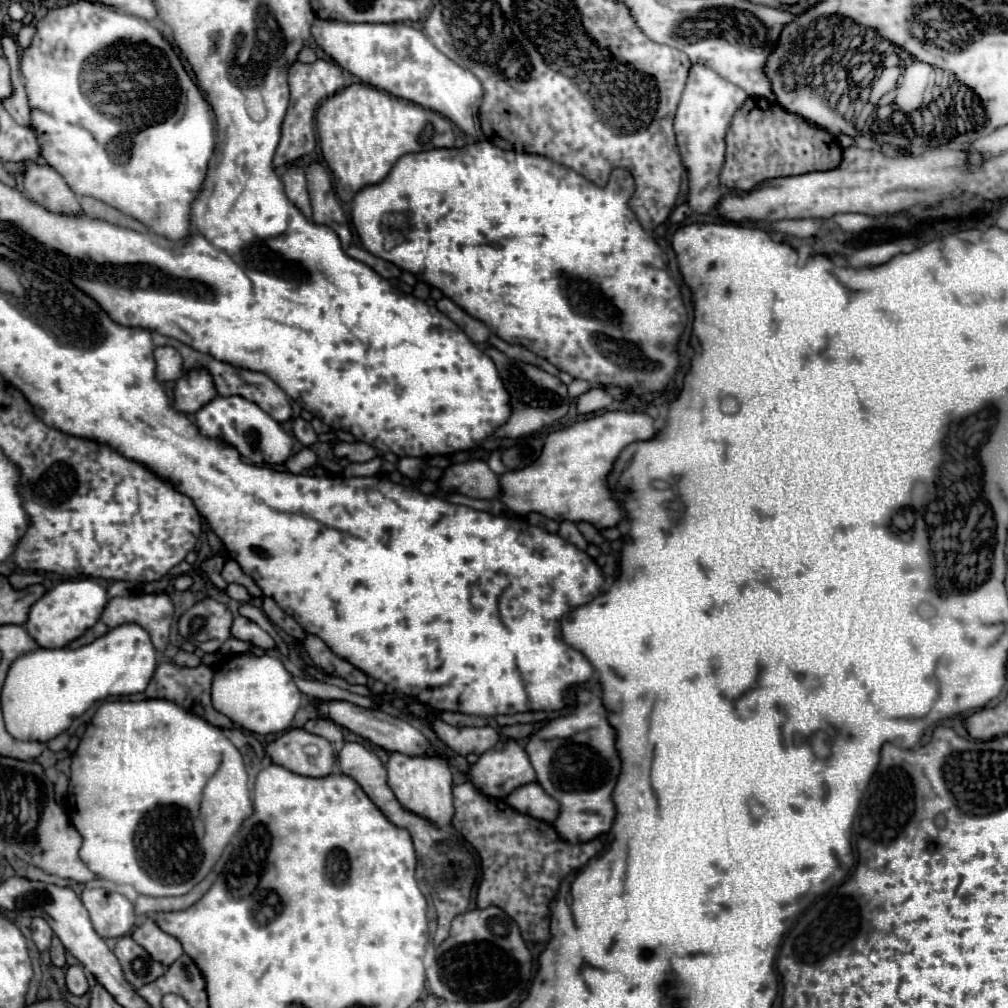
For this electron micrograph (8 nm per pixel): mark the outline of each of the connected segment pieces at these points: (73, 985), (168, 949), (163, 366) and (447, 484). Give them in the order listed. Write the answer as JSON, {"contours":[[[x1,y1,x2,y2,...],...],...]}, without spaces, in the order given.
{"contours":[[[69,966,67,968,67,990,71,992,71,994,77,994,77,996,81,996,81,994,85,994,87,992,87,976,85,976,85,968,83,966]],[[145,920,131,932,131,936,149,952,149,956,153,956,153,960,165,966,171,966,183,954,183,946,179,944,179,940,165,934,155,924,155,920]],[[173,346,155,348,155,362,157,362,157,380,169,382,169,380,181,378,183,360,181,360,181,354]],[[467,460,449,466,441,478,441,488,481,500,491,500,501,494,499,476,493,474,483,460]]]}

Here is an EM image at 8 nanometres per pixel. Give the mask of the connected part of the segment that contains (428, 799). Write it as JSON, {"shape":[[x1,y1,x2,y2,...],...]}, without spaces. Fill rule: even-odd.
{"shape":[[393,752,387,762,387,784,397,796,397,802,407,812,417,812,425,820,433,820,439,828,445,828,453,820,453,798,451,798,451,770,449,764,439,756,421,756,411,758,399,752]]}

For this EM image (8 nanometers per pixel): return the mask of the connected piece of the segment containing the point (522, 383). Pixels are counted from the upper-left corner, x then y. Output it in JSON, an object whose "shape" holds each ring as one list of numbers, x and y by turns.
{"shape":[[489,346,485,350,487,356,493,358,493,362,497,364,497,370,505,382,505,388,511,392,511,406,513,406,513,414,509,418,507,424,503,424,497,430,497,436,509,436,509,438,519,438,531,432,541,430,543,426,553,424,555,420,563,418,571,406,571,398,567,394,567,386,557,378,551,376,547,372,543,372,541,368,533,366,533,364,525,364,513,358,507,358,503,352,499,352,497,348]]}

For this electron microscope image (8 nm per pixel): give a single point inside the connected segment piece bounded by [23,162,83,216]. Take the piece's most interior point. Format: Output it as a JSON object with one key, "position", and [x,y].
{"position":[42,183]}

